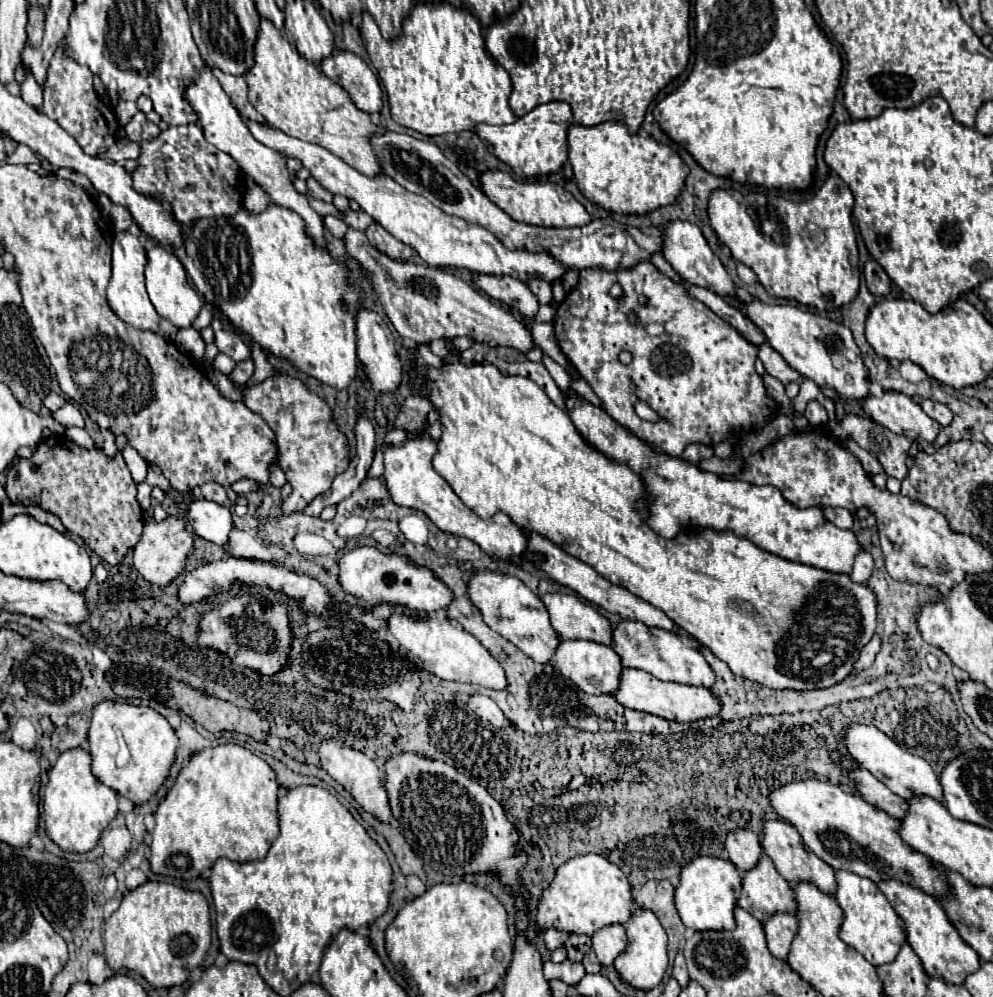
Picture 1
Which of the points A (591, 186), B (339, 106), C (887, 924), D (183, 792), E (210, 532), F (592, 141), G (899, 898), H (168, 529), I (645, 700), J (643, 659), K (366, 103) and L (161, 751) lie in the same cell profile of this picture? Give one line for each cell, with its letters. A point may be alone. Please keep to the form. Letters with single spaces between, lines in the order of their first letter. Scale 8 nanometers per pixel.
A F
B
C
D
E
G
H
I
J
K
L

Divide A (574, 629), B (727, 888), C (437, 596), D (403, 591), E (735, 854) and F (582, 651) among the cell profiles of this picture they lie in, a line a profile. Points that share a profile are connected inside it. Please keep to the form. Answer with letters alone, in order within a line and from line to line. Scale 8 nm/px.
A
B
C D
E
F

